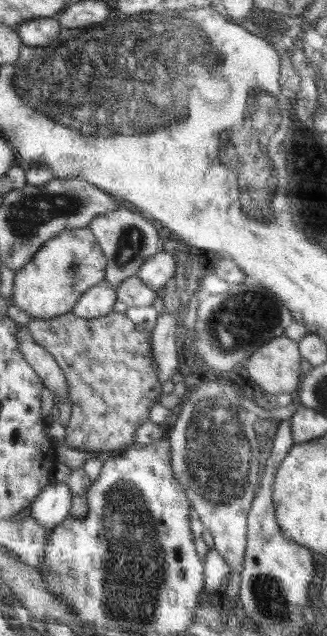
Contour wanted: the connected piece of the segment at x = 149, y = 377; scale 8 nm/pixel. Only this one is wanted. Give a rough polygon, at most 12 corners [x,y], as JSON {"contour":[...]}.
{"contour":[[127,313],[25,326],[65,375],[69,447],[129,448],[160,403]]}

